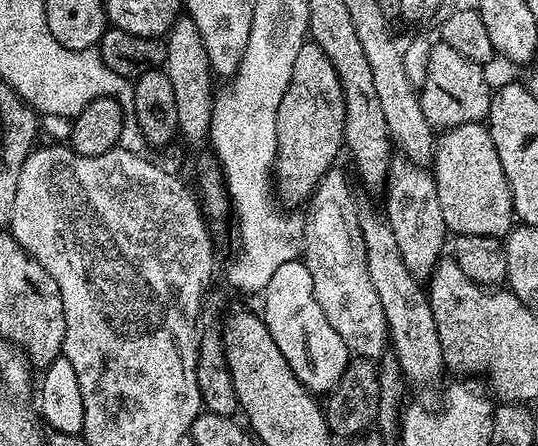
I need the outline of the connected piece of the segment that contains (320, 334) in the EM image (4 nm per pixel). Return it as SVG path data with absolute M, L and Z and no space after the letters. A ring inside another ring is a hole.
M305 260L289 261L280 266L272 279L268 279L262 299L261 320L266 322L276 347L280 347L280 355L284 355L288 367L292 367L296 379L314 395L329 395L340 383L352 354L344 339L336 335L332 323L328 323L324 311L320 311Z

